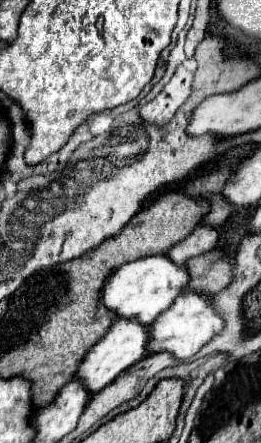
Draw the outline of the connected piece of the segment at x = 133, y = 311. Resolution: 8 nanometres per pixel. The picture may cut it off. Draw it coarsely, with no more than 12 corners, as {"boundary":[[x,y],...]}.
{"boundary":[[166,255],[124,263],[102,303],[142,325],[186,291],[188,273]]}

